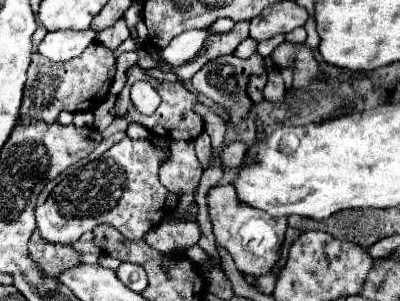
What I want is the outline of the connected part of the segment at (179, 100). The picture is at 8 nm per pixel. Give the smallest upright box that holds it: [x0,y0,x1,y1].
[115,66,203,140]

